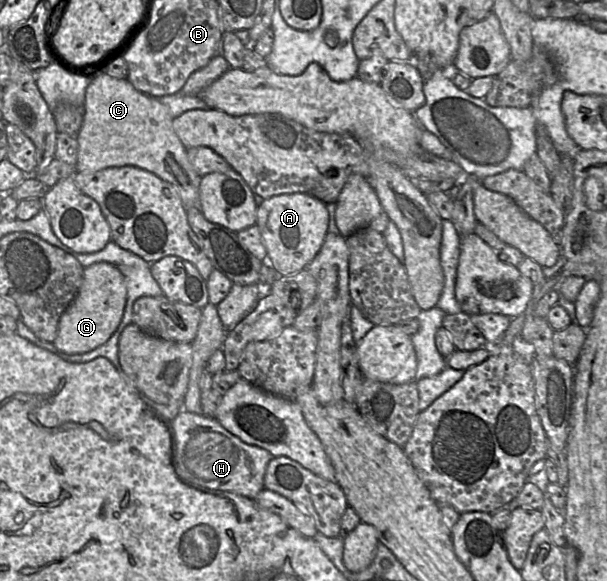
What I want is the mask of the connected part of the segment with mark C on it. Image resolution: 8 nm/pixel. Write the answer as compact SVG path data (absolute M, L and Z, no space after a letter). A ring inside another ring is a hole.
M108 73L93 78L86 89L84 120L79 133L77 173L91 173L110 167L134 166L157 175L172 184L185 208L199 207L199 187L202 176L190 164L187 149L173 129L173 117L158 98L137 90L128 79L117 79Z

